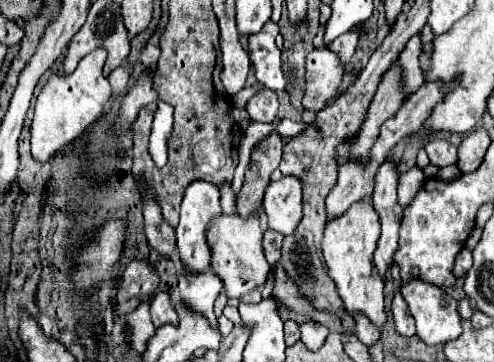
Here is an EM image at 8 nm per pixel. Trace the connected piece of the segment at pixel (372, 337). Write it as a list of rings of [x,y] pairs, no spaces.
[[[360,316],[356,320],[356,336],[366,344],[366,346],[374,346],[380,340],[380,332],[374,328],[374,324],[370,324],[370,320],[366,320],[366,316]]]

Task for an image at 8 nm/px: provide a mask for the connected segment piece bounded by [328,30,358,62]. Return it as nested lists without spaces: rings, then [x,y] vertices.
[[[352,30],[352,32],[346,32],[346,34],[338,36],[336,40],[332,40],[328,48],[334,50],[334,52],[338,52],[342,62],[348,62],[352,58],[354,50],[356,50],[356,44],[358,44],[358,34]]]

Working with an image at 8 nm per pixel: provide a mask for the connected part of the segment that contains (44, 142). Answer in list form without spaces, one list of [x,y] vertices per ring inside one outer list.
[[[106,48],[90,52],[72,74],[52,74],[38,94],[34,120],[32,120],[32,156],[40,162],[48,162],[54,152],[78,138],[90,124],[104,114],[104,104],[112,96],[112,86],[102,68],[106,62]]]

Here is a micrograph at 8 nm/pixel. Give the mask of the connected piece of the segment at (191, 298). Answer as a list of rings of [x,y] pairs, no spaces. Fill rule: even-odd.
[[[180,270],[178,274],[180,280],[180,298],[182,302],[194,312],[202,314],[216,330],[218,330],[218,318],[214,314],[214,302],[218,294],[222,292],[222,280],[214,272],[204,272],[204,274],[186,274]]]

